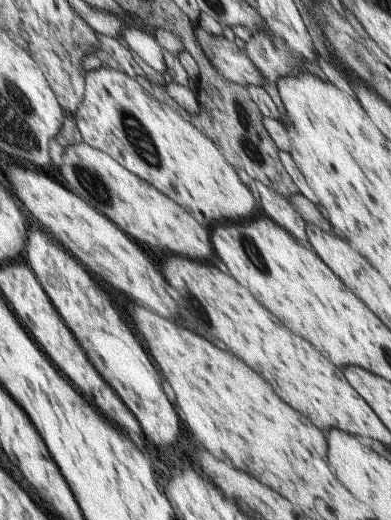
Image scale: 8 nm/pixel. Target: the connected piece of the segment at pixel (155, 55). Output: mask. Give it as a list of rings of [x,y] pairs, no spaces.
[[[126,28],[122,32],[122,36],[124,36],[126,44],[128,44],[130,54],[138,54],[156,72],[160,72],[160,74],[166,72],[166,62],[164,62],[158,38],[152,38],[148,34],[144,34],[140,30],[132,30],[132,28]]]

